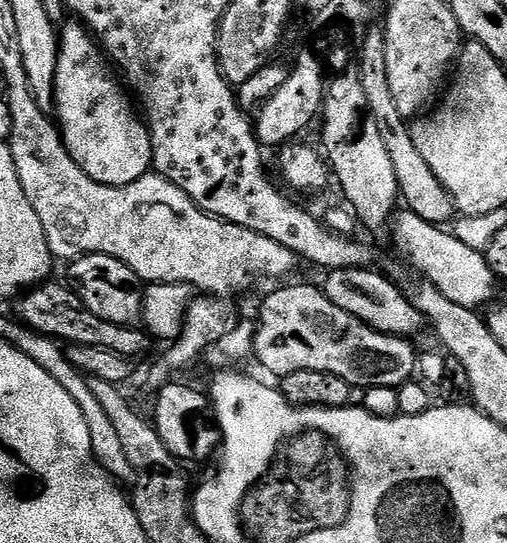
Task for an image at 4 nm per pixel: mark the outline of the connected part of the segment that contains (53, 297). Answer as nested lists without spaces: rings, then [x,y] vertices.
[[[42,282],[28,289],[16,301],[16,304],[18,303],[16,315],[25,327],[31,328],[35,332],[41,332],[45,336],[51,336],[54,340],[64,342],[69,346],[75,344],[95,346],[103,350],[111,350],[126,358],[148,354],[149,343],[151,343],[148,331],[136,332],[138,329],[133,326],[124,328],[115,322],[103,322],[103,318],[91,314],[91,310],[87,310],[87,306],[83,306],[83,302],[73,293],[72,288],[64,283],[61,283],[62,285],[53,283]]]

